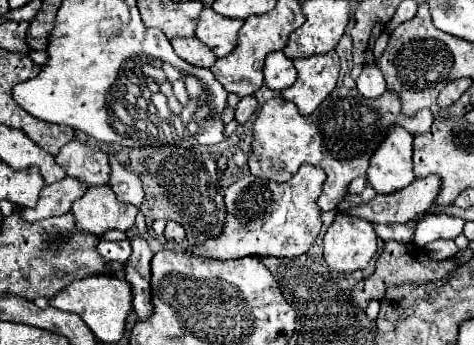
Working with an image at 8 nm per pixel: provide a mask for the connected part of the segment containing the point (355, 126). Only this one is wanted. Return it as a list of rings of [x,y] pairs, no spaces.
[[[345,32],[335,48],[341,60],[341,74],[335,90],[321,102],[321,106],[311,116],[301,116],[293,102],[281,96],[267,100],[257,120],[253,122],[253,144],[249,156],[249,168],[253,176],[261,176],[275,182],[289,180],[303,162],[321,166],[327,172],[323,192],[317,198],[321,212],[335,210],[345,198],[349,184],[367,172],[369,158],[375,148],[391,128],[391,124],[403,124],[413,136],[427,132],[433,124],[433,114],[429,110],[417,112],[415,118],[405,118],[401,114],[401,102],[393,92],[385,92],[377,100],[361,98],[351,80],[351,34]]]

